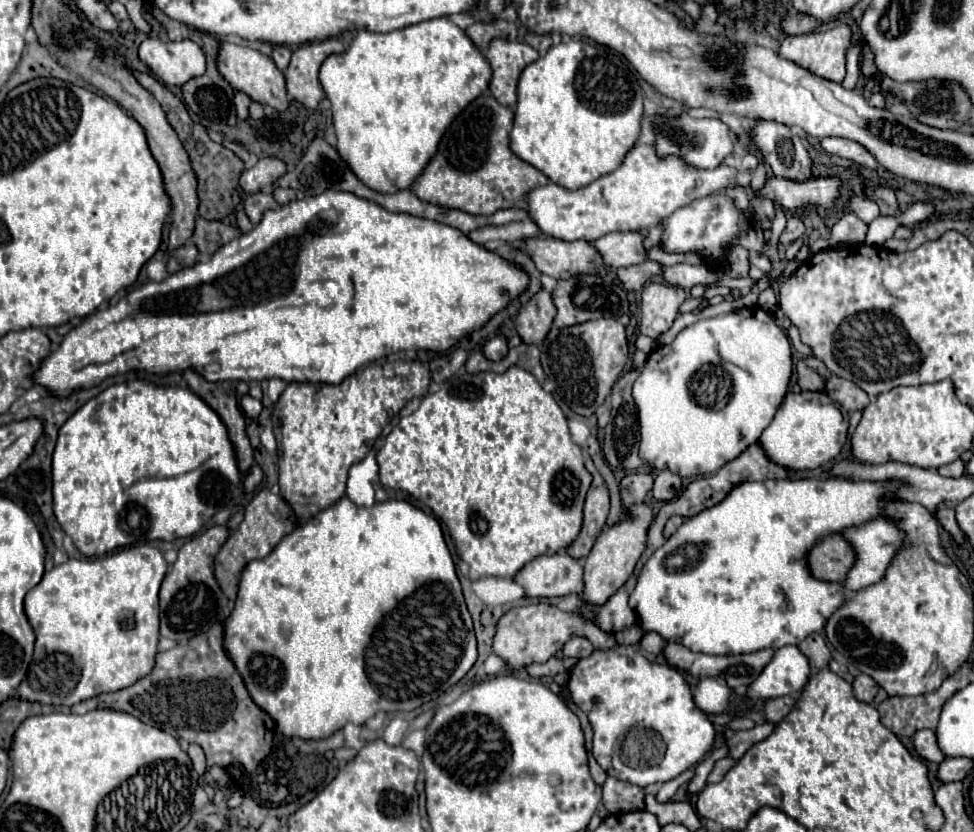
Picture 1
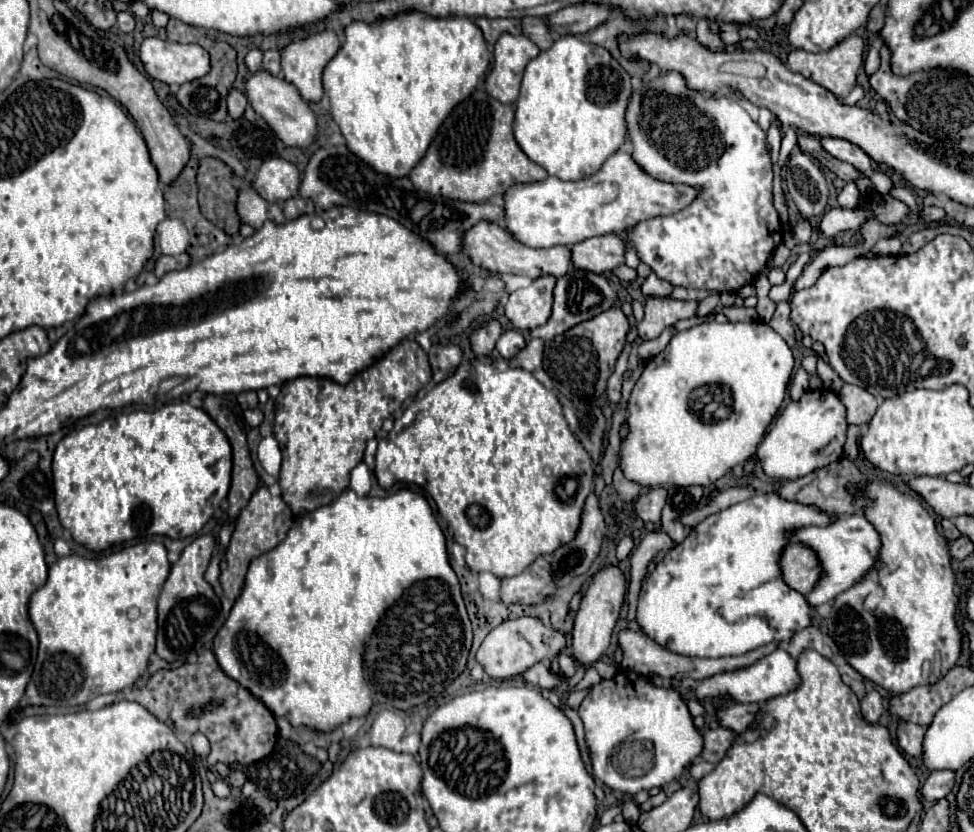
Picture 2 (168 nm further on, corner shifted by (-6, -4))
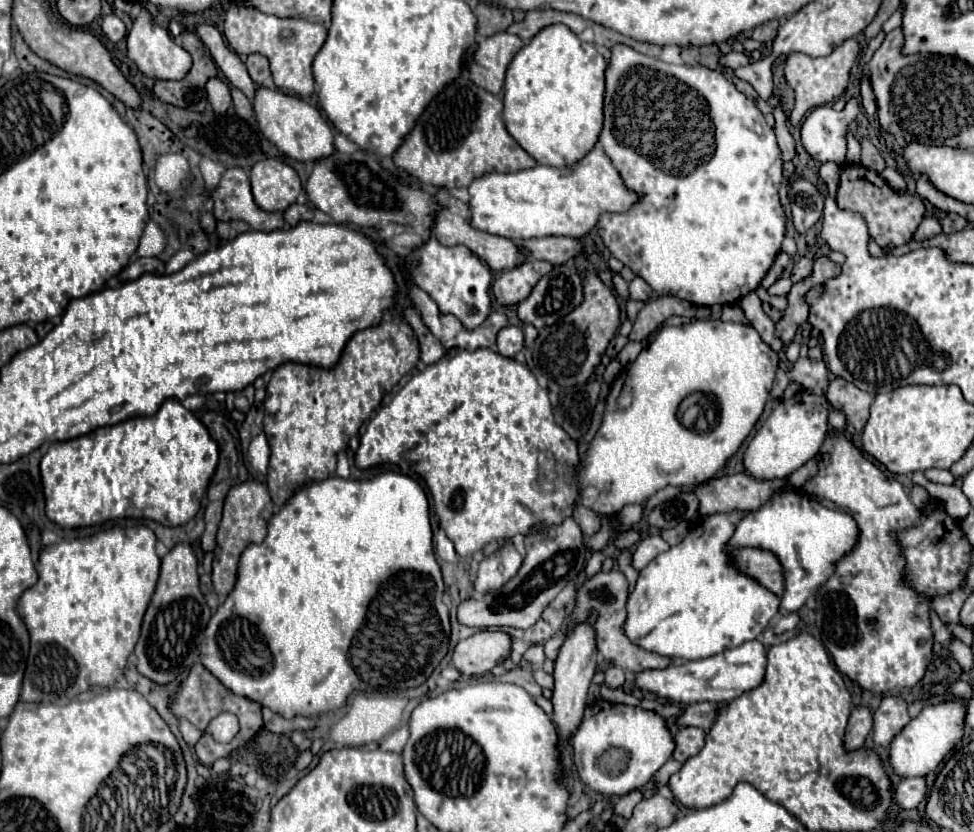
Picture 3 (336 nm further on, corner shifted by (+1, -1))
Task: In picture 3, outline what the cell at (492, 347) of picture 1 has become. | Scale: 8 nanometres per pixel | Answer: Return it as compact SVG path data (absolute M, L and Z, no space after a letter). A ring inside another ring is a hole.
M507 325L503 331L499 331L497 339L497 351L505 357L515 357L523 349L523 329Z

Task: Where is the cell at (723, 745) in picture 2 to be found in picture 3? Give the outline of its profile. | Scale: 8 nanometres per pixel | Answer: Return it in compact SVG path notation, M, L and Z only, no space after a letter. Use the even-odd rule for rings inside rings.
M683 727L677 731L677 735L673 739L675 739L673 757L683 763L685 759L689 759L691 755L697 755L701 751L705 731L697 729L697 727Z

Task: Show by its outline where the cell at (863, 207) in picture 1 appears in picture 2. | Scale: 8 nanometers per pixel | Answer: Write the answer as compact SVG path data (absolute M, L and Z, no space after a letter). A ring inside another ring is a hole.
M848 182L842 192L838 194L838 204L842 208L858 208L862 204L862 194L858 192L856 184L854 182Z

